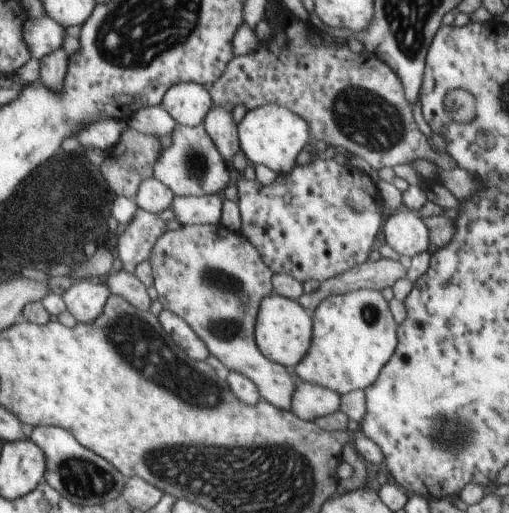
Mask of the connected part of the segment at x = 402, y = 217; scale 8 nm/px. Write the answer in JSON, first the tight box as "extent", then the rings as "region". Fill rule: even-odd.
{"extent":[383,207,429,256],"region":[[[401,207],[398,213],[383,223],[383,235],[387,244],[399,255],[417,256],[427,252],[429,229],[417,212]]]}

